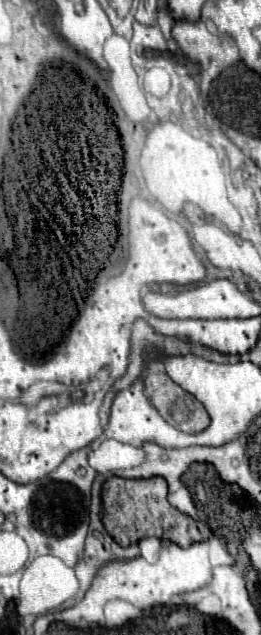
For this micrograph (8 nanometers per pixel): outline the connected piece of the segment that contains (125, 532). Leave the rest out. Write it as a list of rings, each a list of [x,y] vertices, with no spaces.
[[[112,476],[102,484],[102,522],[106,532],[120,544],[130,546],[146,536],[166,538],[176,542],[178,546],[190,546],[194,542],[204,542],[212,536],[208,524],[194,520],[182,512],[178,512],[166,498],[166,480],[160,476],[152,476],[146,480],[126,480]]]

